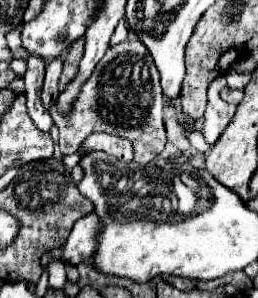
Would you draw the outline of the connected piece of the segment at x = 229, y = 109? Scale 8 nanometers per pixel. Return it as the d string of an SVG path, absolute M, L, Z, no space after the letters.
M219 75L211 85L209 85L209 103L205 109L205 123L203 123L203 135L205 141L209 143L209 147L213 147L221 133L225 131L225 127L229 125L229 121L235 115L235 105L225 103L223 99L219 99L219 91L223 89L223 77Z

